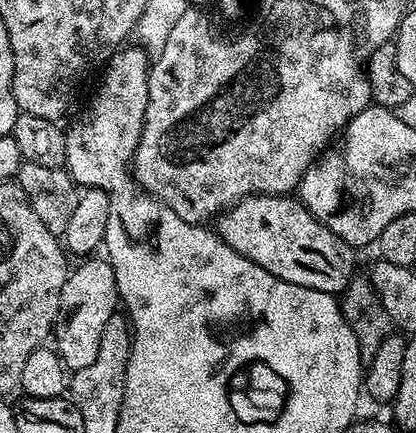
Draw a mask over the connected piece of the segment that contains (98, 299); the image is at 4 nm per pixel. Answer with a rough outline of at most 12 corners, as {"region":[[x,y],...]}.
{"region":[[86,258],[60,294],[52,344],[71,373],[96,362],[119,311],[116,274]]}

